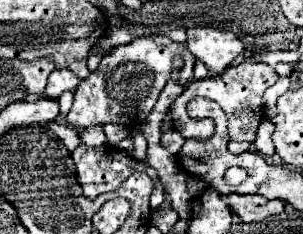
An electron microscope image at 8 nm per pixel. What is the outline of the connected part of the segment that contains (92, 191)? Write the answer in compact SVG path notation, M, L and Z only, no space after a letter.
M80 143L80 147L72 151L72 159L74 159L74 163L76 163L78 181L80 181L82 189L84 189L84 195L90 197L90 199L98 197L100 193L114 191L114 189L120 187L120 183L126 181L134 171L144 171L144 173L148 173L148 175L152 177L152 181L154 181L154 191L152 191L152 199L150 199L150 201L152 201L152 209L160 207L162 201L164 201L164 189L162 189L162 183L160 183L160 179L158 179L158 171L152 169L152 167L148 167L148 165L142 163L142 161L136 161L134 157L122 153L122 151L116 149L116 147L110 147L110 145L88 147L88 145Z

